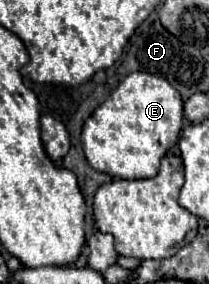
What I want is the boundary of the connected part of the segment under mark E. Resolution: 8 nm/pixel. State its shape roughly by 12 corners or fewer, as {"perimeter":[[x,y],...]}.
{"perimeter":[[134,71],[88,117],[100,173],[148,179],[178,141],[180,93]]}

